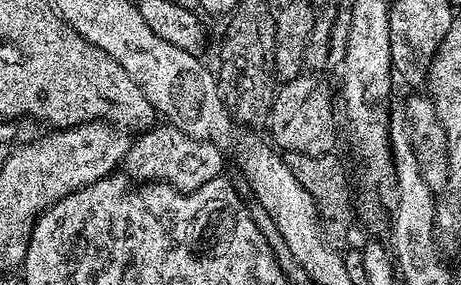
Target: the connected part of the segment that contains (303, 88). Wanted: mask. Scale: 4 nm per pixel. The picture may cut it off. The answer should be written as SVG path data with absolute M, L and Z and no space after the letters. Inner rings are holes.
M302 74L294 80L284 81L276 89L274 104L270 108L267 130L273 135L272 143L282 153L298 152L312 156L327 156L334 151L333 143L337 140L337 124L333 121L333 96L329 93L328 86L321 80L323 80L322 77L317 74Z

